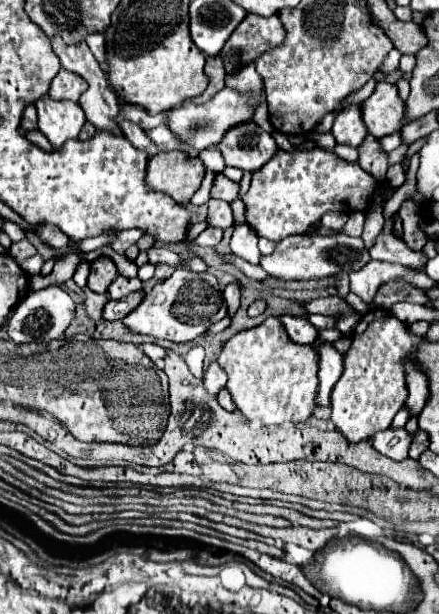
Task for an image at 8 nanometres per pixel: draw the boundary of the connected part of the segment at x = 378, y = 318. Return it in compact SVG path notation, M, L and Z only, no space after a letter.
M371 309L367 315L363 315L353 331L351 347L343 353L343 373L339 381L335 383L331 391L331 403L333 403L333 423L349 441L361 441L369 439L375 433L387 429L400 409L404 407L408 391L403 373L403 359L413 351L417 343L423 341L423 337L417 337L409 331L409 325L393 317L385 309Z

